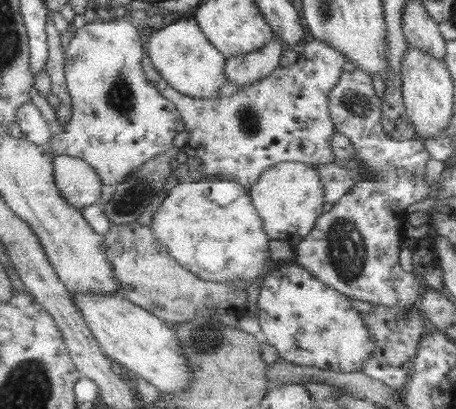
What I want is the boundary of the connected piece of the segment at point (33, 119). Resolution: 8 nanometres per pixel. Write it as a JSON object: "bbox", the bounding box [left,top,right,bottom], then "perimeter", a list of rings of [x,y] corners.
{"bbox":[17,100,55,145],"perimeter":[[[33,100],[21,106],[17,123],[23,132],[22,136],[32,142],[50,145],[54,139],[55,129]]]}

